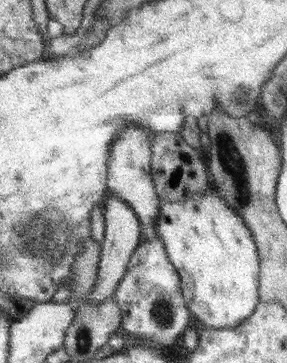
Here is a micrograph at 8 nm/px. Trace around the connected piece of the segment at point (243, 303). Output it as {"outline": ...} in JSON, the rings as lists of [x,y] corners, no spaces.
{"outline":[[[210,177],[205,192],[193,194],[185,201],[171,202],[161,198],[161,214],[157,216],[155,235],[161,237],[171,263],[178,269],[187,307],[207,328],[231,329],[247,322],[260,302],[261,256],[253,232],[245,218],[225,200],[219,186]]]}

